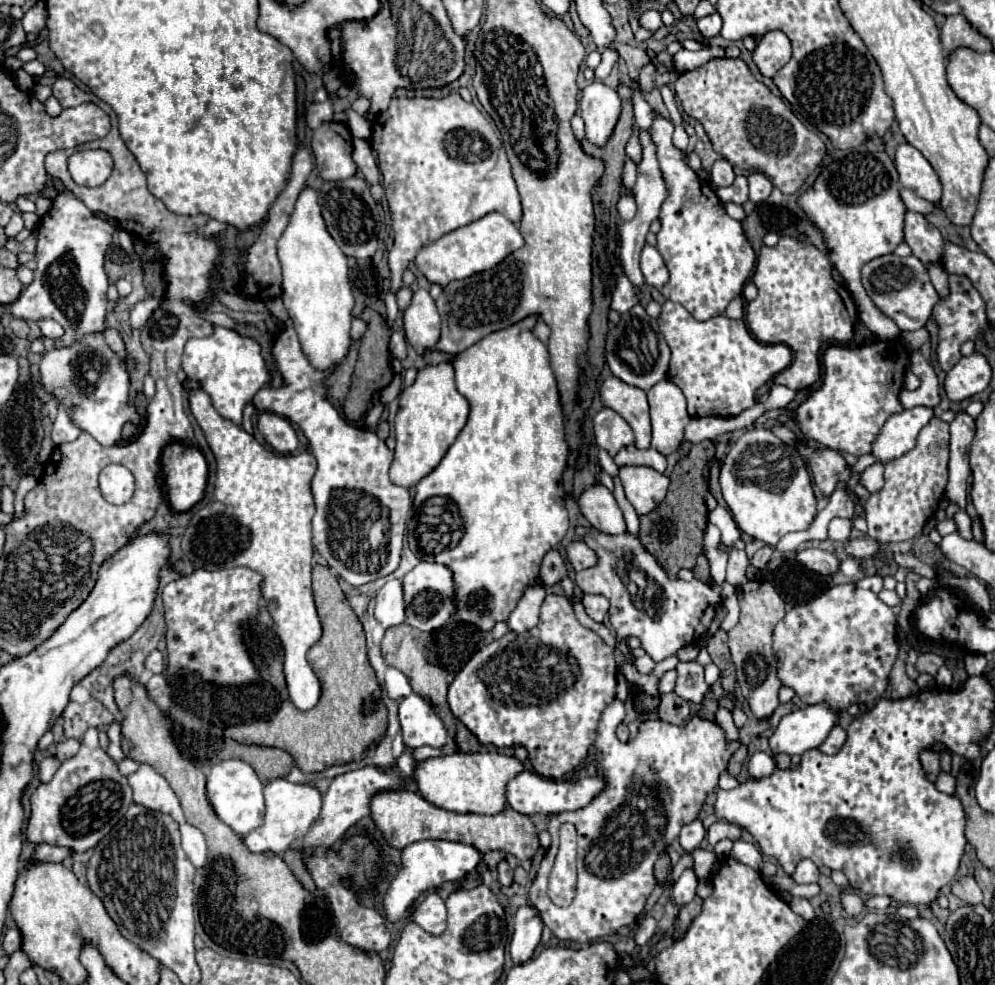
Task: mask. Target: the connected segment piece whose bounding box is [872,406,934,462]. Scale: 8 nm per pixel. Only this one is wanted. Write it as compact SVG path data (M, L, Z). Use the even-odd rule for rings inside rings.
M916 406L916 408L900 412L898 416L890 416L878 440L874 442L872 454L880 462L890 462L906 454L910 448L914 448L918 432L930 422L932 416L934 416L932 408L926 408L926 406Z

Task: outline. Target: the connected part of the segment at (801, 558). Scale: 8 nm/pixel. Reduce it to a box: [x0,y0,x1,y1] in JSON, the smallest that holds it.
[796,548,838,574]

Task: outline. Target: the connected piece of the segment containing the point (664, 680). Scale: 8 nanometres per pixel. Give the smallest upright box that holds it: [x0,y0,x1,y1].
[660,670,676,694]

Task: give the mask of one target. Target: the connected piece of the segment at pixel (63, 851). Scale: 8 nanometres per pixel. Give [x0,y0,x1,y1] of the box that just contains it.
[32,844,72,862]

